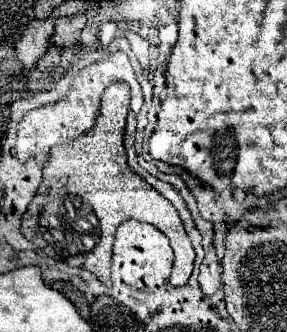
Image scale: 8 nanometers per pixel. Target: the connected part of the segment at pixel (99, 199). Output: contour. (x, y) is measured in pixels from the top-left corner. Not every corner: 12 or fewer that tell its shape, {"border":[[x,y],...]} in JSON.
{"border":[[127,83],[95,127],[53,147],[23,237],[111,285],[119,223],[151,223],[195,251],[173,205],[127,165]]}

